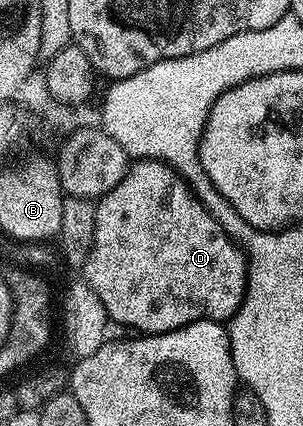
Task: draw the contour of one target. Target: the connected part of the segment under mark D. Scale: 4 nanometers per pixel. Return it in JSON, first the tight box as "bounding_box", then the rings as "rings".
{"bounding_box":[81,159,247,335],"rings":[[[156,159],[134,160],[128,166],[127,176],[108,195],[104,195],[95,203],[95,212],[97,213],[97,233],[93,237],[93,249],[89,253],[86,265],[81,269],[81,275],[91,286],[93,293],[97,293],[101,305],[105,305],[108,320],[112,324],[120,323],[123,327],[132,327],[135,330],[132,332],[135,333],[164,335],[166,331],[176,331],[202,319],[229,321],[243,304],[243,298],[247,292],[247,256],[243,248],[221,230],[219,222],[204,209],[203,202],[191,190],[191,184],[184,181],[169,164]]]}

